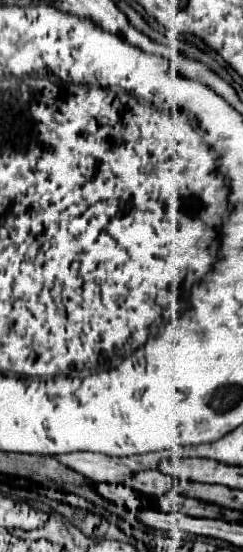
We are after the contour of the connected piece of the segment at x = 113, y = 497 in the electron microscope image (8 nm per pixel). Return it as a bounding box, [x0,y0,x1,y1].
[93,483,141,507]

